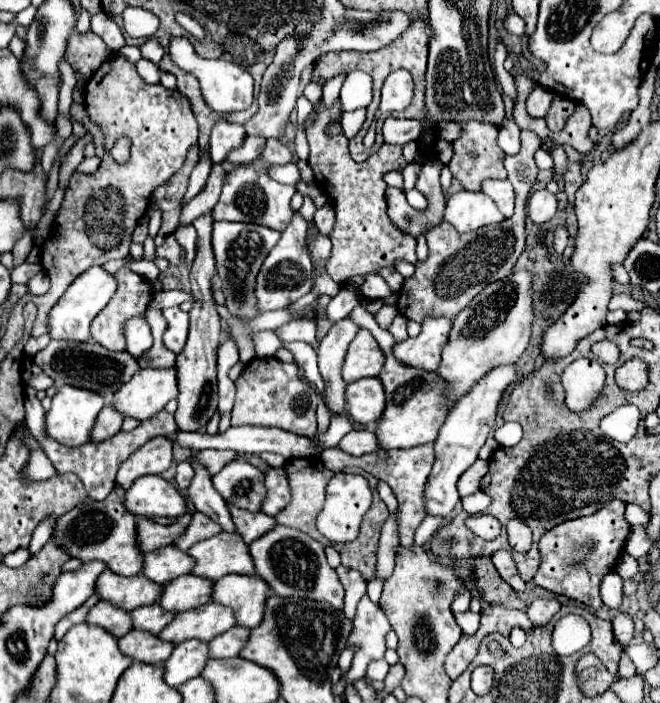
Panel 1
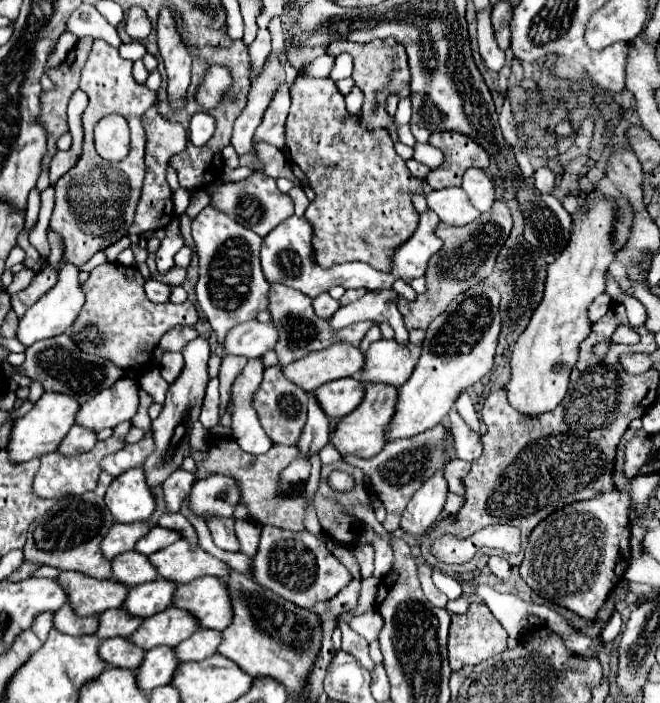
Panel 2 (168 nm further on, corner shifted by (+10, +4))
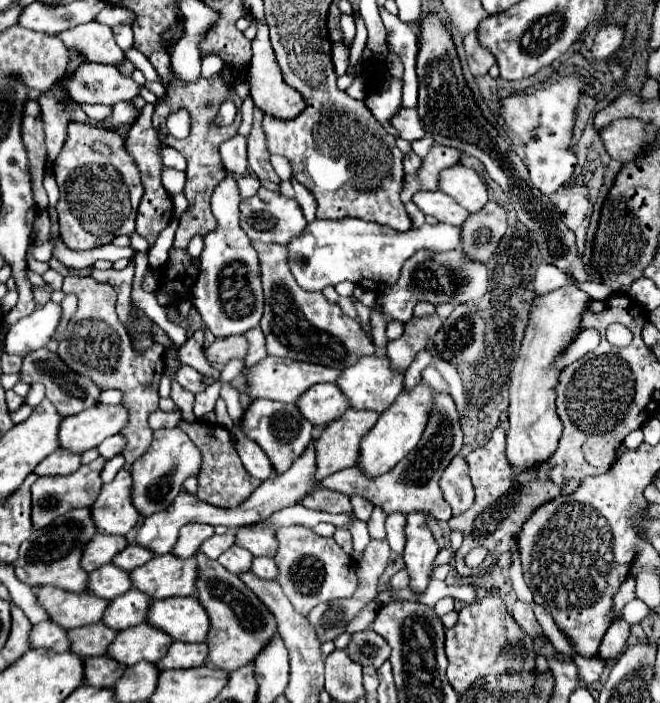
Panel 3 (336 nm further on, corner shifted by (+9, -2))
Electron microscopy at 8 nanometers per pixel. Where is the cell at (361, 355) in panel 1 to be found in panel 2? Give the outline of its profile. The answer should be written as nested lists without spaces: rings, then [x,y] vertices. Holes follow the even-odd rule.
[[[340,341],[330,345],[328,349],[314,351],[300,361],[294,361],[292,365],[282,367],[284,375],[290,381],[296,381],[304,391],[318,389],[324,383],[330,383],[334,379],[342,377],[354,377],[364,369],[364,353],[348,343]]]

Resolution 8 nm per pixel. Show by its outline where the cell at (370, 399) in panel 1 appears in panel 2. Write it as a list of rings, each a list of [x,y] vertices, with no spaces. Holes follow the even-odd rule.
[[[344,377],[320,385],[314,393],[332,419],[342,419],[364,401],[364,383],[358,377]]]

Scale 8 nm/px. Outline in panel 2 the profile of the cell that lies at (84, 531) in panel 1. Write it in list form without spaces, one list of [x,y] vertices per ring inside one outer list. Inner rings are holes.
[[[100,473],[98,487],[90,493],[76,495],[56,503],[46,515],[32,521],[28,529],[28,541],[24,545],[24,561],[36,561],[38,565],[52,565],[60,571],[80,571],[96,579],[112,577],[112,563],[104,557],[100,543],[108,535],[114,519],[104,503],[104,493],[112,477],[108,473]]]

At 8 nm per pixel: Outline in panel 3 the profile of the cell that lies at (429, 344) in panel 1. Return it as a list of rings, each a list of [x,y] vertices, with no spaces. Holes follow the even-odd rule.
[[[365,357],[359,359],[353,367],[343,369],[343,373],[337,377],[337,387],[341,389],[341,393],[349,399],[349,405],[357,411],[375,411],[375,413],[383,413],[391,407],[391,403],[397,399],[397,395],[403,391],[403,373],[395,373],[389,367],[389,359],[385,357]]]

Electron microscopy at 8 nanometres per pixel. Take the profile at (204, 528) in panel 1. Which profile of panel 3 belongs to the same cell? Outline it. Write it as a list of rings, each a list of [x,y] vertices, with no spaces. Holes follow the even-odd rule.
[[[127,545],[121,553],[117,553],[113,557],[113,565],[115,567],[121,567],[125,571],[133,571],[135,567],[139,565],[145,565],[149,559],[153,559],[153,555],[149,555],[149,551],[141,551],[141,547],[133,547],[133,545]]]

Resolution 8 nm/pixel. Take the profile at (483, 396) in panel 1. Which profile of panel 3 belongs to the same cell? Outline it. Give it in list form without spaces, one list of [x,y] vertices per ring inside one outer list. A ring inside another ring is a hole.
[[[415,513],[407,517],[407,545],[403,553],[405,569],[409,573],[409,587],[413,593],[421,595],[425,593],[431,573],[433,573],[433,561],[439,553],[437,541],[433,539],[433,533],[429,531],[425,523],[425,513]]]

